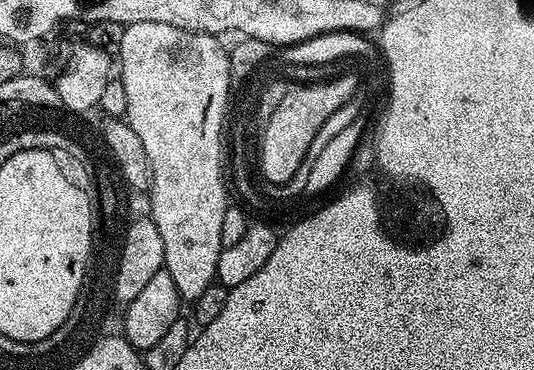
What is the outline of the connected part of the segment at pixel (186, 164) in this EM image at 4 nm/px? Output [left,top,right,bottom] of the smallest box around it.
[118,22,231,302]

